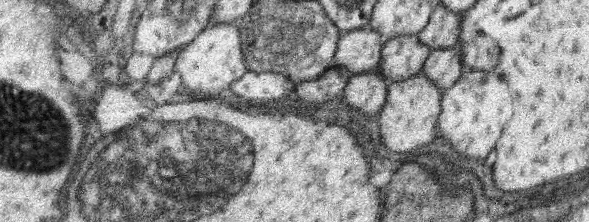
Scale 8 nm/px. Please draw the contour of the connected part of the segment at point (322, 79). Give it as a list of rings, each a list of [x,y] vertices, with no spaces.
[[[332,66],[325,70],[317,80],[307,80],[296,85],[300,102],[313,104],[340,98],[349,84],[352,73],[342,67]]]

